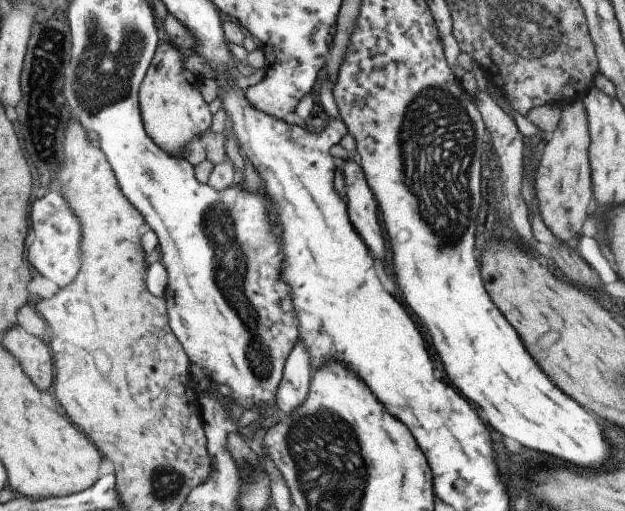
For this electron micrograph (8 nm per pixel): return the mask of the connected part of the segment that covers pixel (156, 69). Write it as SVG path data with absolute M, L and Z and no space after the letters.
M158 41L137 90L137 105L144 132L164 154L176 158L183 158L188 142L208 129L211 119L208 104L199 91L202 79L183 68L187 54L169 41Z

